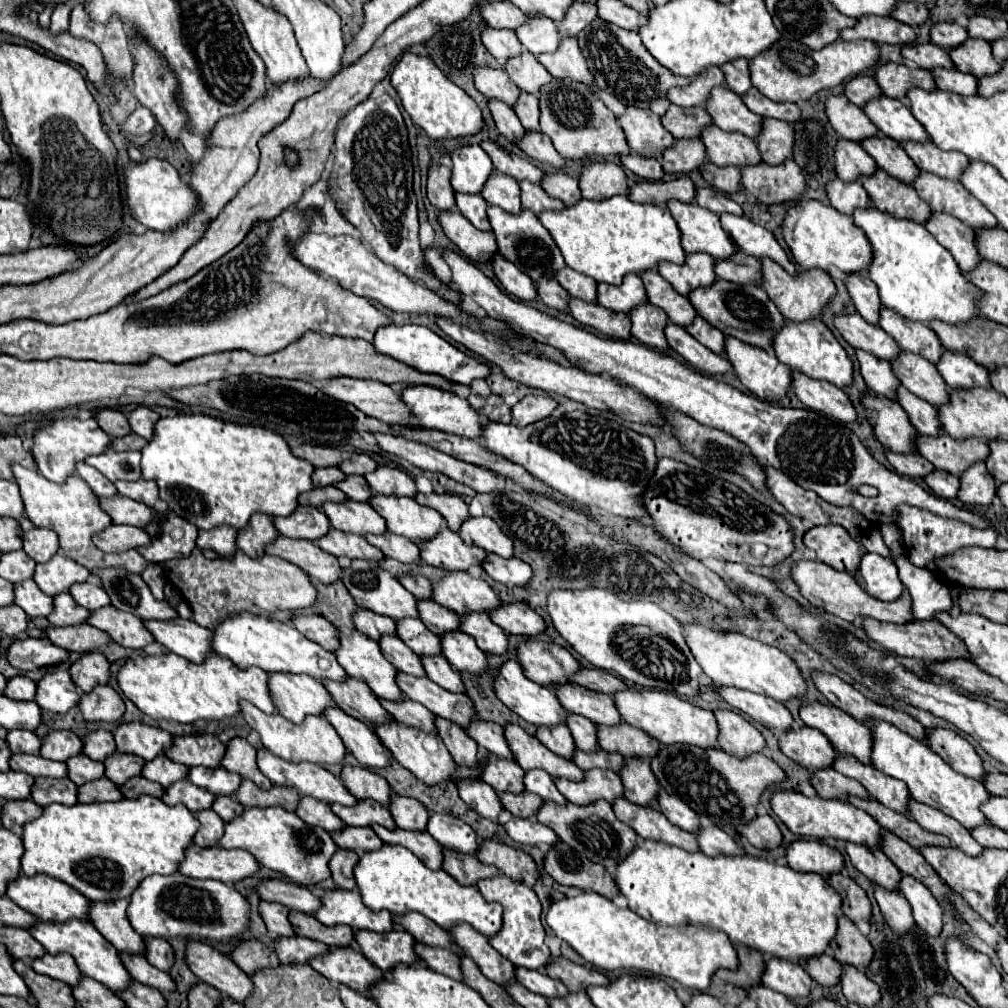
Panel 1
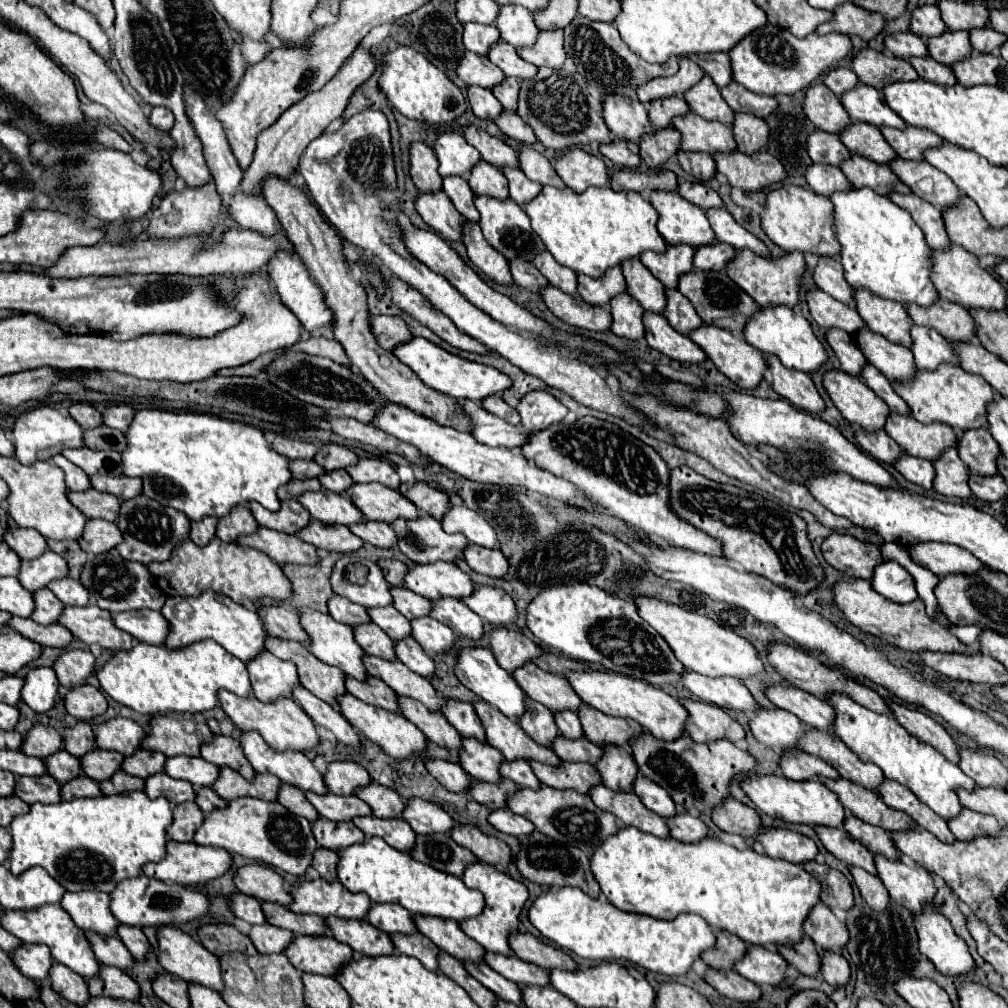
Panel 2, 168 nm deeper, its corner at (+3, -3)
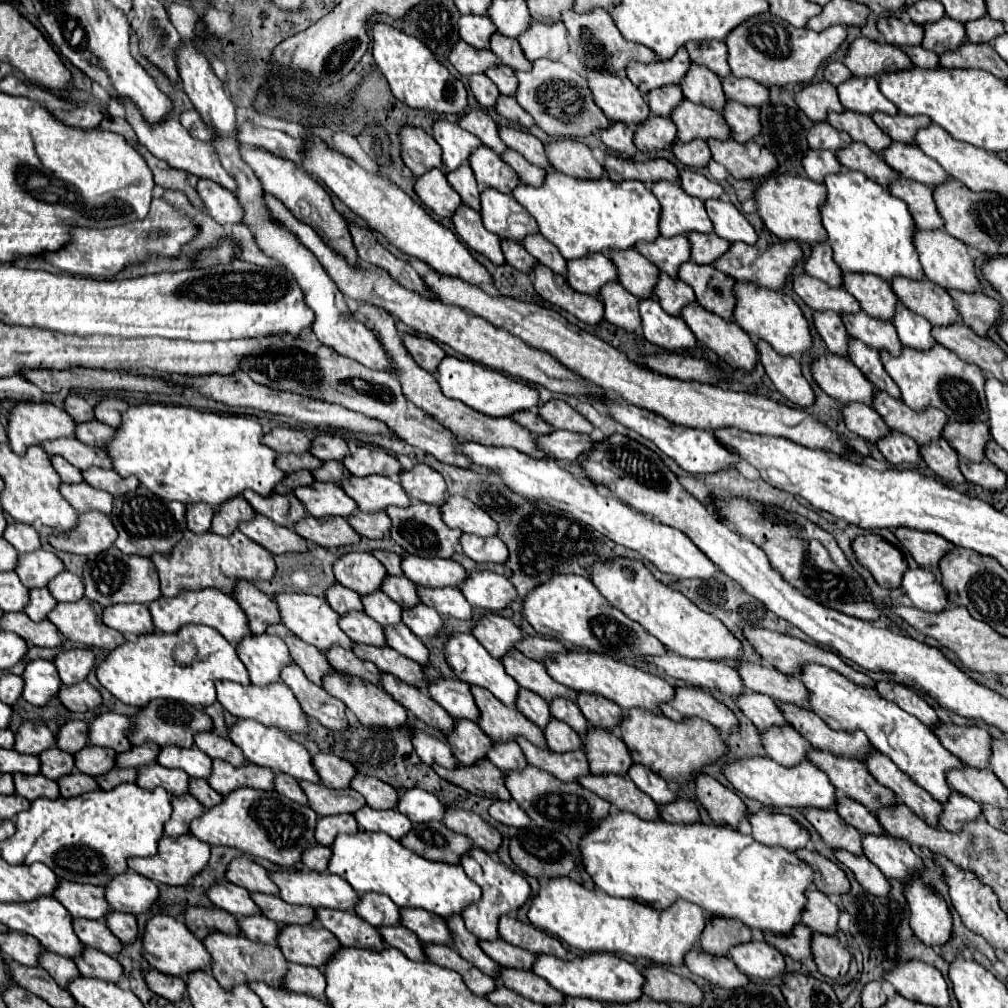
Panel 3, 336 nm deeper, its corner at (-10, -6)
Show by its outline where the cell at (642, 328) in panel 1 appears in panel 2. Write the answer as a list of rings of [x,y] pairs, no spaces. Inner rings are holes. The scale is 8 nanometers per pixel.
[[[618,294],[610,300],[610,314],[612,314],[612,324],[610,330],[616,336],[630,338],[630,340],[642,340],[644,338],[644,324],[642,324],[642,314],[644,308],[630,296],[630,294]]]

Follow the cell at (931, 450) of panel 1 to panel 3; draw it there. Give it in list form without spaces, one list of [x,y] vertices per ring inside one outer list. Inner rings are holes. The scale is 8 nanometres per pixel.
[[[877,391],[873,409],[893,431],[915,439],[921,447],[929,445],[935,439],[941,439],[941,433],[949,423],[943,411],[925,411],[925,415],[917,415],[915,411],[909,411],[903,401],[885,395],[885,391]]]

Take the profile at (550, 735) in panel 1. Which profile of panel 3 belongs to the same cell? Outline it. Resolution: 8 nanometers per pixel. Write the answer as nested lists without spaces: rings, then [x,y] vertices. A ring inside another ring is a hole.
[[[519,689],[519,699],[517,699],[517,709],[535,725],[539,725],[541,729],[547,727],[547,723],[553,719],[551,711],[549,711],[549,703],[545,699],[541,699],[537,693],[533,691],[525,691]]]

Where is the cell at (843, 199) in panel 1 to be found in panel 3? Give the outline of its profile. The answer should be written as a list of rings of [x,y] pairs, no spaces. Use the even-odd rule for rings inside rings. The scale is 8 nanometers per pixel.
[[[809,151],[803,159],[803,169],[815,183],[823,183],[827,175],[841,173],[841,163],[837,161],[837,155],[831,151]]]

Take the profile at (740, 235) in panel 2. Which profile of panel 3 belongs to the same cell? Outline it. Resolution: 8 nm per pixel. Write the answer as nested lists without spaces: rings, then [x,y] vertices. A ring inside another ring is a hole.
[[[713,199],[713,201],[705,201],[705,209],[713,221],[715,233],[723,239],[727,239],[729,243],[749,243],[755,245],[757,243],[757,233],[755,229],[749,225],[749,221],[737,211],[737,207],[729,201],[721,201],[721,199]]]

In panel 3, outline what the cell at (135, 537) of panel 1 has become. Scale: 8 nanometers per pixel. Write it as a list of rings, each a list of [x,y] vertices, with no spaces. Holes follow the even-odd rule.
[[[99,511],[81,513],[81,523],[59,537],[49,537],[53,547],[59,551],[69,551],[77,555],[97,555],[109,547],[113,547],[117,539],[117,531],[111,519]]]

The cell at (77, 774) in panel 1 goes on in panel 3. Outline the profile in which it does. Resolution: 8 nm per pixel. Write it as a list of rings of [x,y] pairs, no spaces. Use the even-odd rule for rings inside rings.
[[[51,747],[49,751],[43,751],[39,759],[41,759],[41,775],[45,775],[47,779],[57,781],[75,771],[73,755],[61,751],[59,747]]]

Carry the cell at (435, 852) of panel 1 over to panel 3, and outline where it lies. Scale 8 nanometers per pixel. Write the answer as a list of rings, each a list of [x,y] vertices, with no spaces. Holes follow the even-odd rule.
[[[365,807],[353,815],[363,831],[383,831],[397,841],[411,831],[411,821],[405,815],[401,815],[397,809],[377,811],[377,809]]]

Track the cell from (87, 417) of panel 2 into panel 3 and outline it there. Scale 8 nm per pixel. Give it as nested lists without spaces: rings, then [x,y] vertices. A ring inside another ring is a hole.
[[[69,395],[65,399],[65,411],[77,421],[77,423],[85,423],[85,421],[95,421],[95,413],[93,407],[79,395]]]

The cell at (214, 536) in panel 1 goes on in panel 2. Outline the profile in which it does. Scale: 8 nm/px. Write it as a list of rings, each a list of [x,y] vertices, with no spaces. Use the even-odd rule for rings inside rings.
[[[204,516],[204,520],[198,520],[198,522],[190,522],[190,540],[198,546],[204,546],[208,544],[214,534],[216,534],[216,518],[212,516]]]

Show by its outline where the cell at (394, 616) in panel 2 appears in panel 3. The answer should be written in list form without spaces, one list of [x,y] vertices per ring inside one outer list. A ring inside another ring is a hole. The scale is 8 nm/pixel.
[[[375,591],[373,595],[369,597],[361,597],[363,599],[363,605],[365,605],[365,613],[369,617],[373,617],[377,623],[381,623],[383,627],[389,627],[389,625],[399,625],[403,623],[401,621],[401,613],[403,609],[393,603],[393,599],[389,599],[383,591]]]

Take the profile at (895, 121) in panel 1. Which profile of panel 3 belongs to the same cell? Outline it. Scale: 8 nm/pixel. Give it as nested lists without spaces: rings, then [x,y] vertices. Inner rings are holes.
[[[853,77],[849,83],[843,83],[837,87],[839,99],[845,109],[861,113],[861,115],[873,115],[873,113],[887,113],[897,115],[899,109],[879,91],[879,81],[873,77]]]

